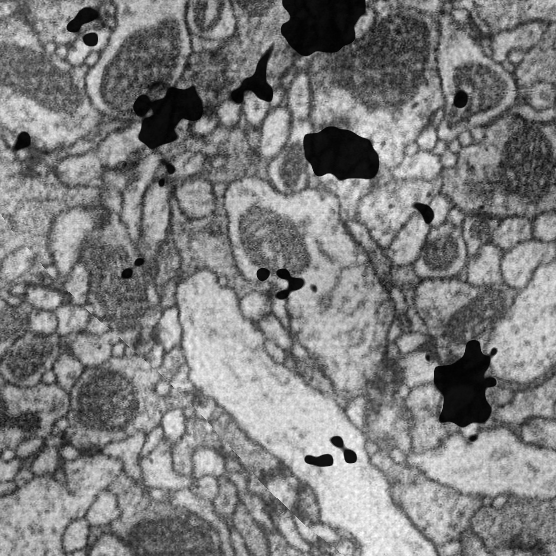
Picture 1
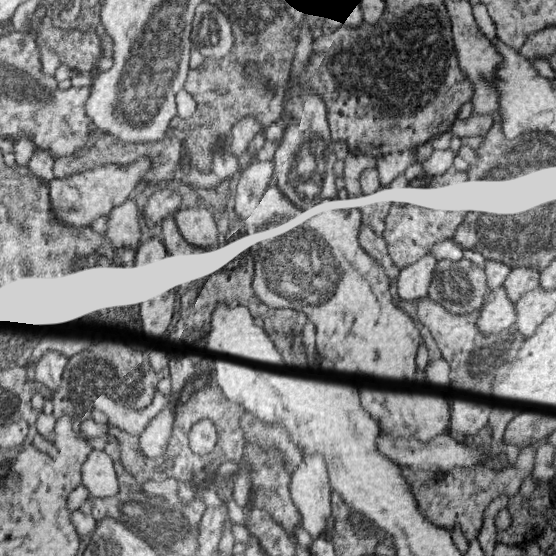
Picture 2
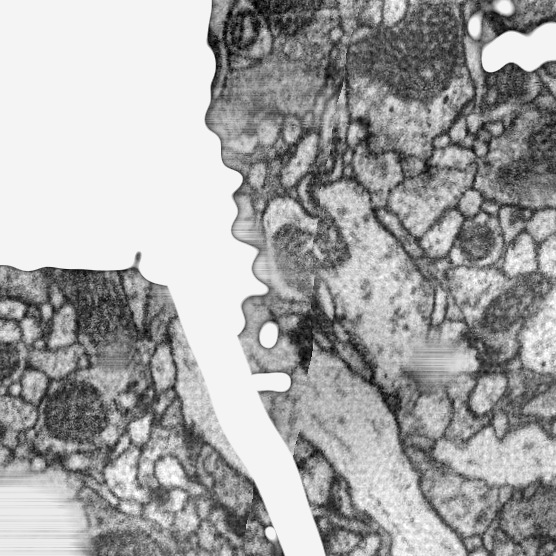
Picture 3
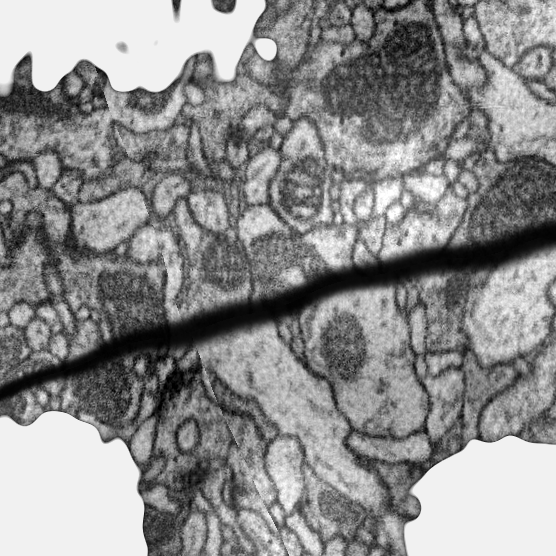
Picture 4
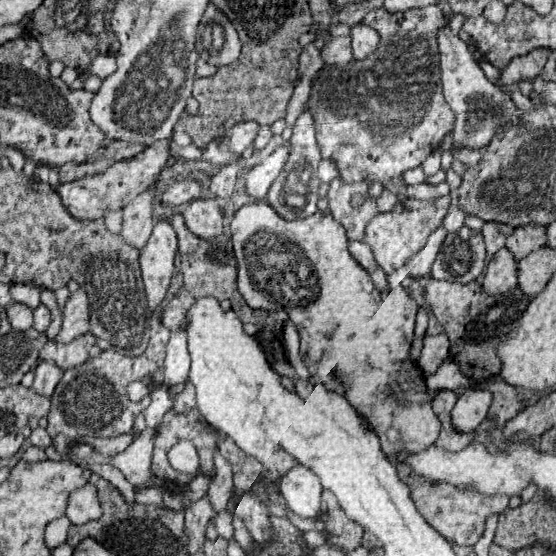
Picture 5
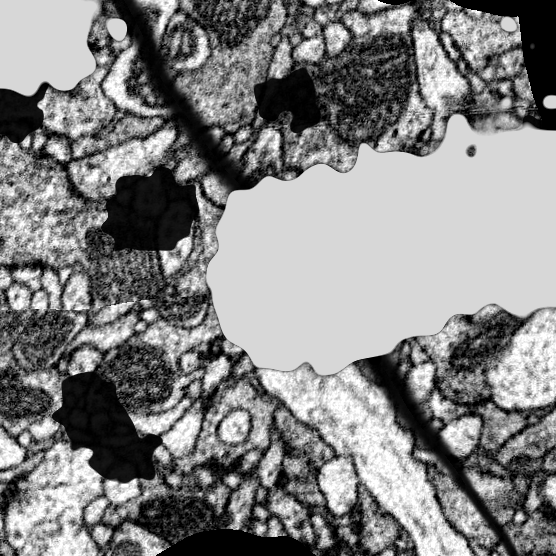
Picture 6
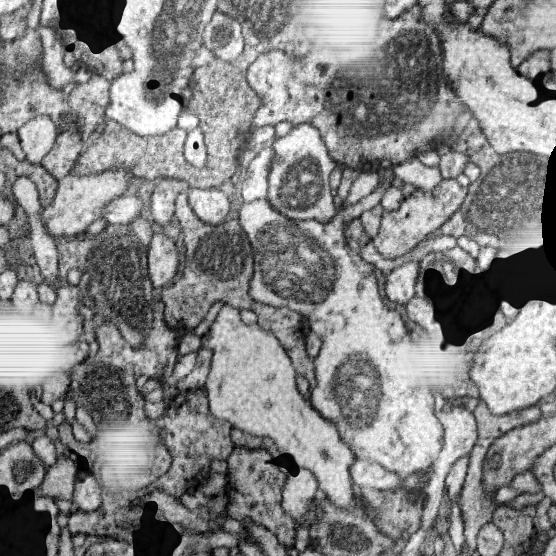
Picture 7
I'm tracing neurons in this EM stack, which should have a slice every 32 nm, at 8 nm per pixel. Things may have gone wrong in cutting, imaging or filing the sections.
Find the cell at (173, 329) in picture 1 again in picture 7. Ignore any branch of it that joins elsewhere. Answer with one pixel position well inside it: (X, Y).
(185, 364)

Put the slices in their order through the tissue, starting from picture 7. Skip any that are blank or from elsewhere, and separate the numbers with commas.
7, 4, 2, 6, 5, 3, 1

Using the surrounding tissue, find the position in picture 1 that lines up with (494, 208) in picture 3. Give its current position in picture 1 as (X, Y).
(458, 219)

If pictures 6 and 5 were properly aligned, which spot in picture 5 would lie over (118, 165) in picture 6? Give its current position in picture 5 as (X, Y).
(105, 191)

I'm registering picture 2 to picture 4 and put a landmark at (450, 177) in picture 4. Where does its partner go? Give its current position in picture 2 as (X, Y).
(454, 154)

